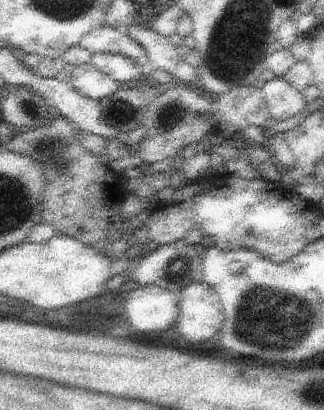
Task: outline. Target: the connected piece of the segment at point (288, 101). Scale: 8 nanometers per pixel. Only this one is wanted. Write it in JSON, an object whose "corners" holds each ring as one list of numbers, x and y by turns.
{"corners":[[281,78,265,82,261,88,261,96,267,108,269,122,285,122,293,116,299,116,299,112,307,106,303,94]]}

